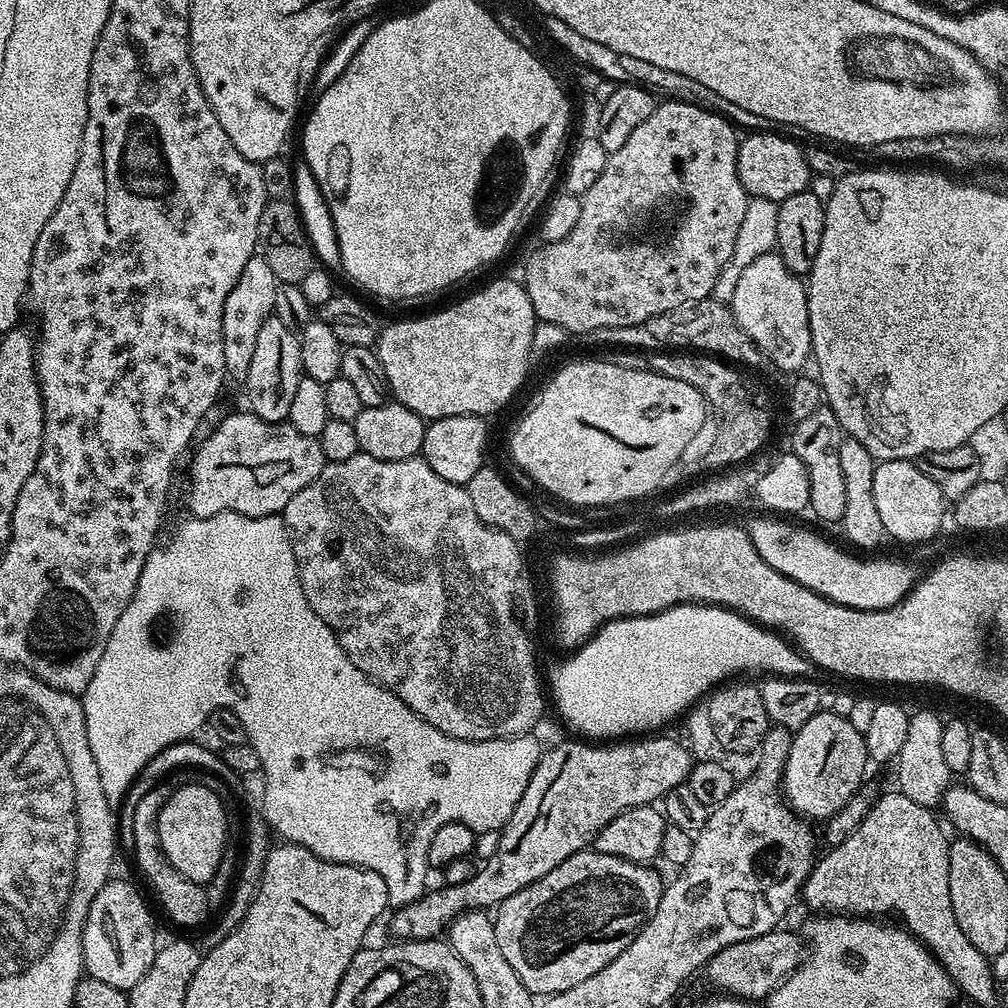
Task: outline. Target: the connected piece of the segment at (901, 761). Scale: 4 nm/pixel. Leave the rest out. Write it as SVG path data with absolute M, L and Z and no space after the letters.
M915 712L910 715L910 730L906 730L906 743L902 750L896 755L894 767L896 767L895 787L910 802L918 802L918 806L935 809L943 801L946 790L954 780L954 773L946 766L946 757L942 754L942 730L944 720L936 712Z

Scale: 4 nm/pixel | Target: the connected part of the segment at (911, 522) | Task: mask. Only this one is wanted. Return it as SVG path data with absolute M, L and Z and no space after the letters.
M882 460L874 470L874 502L889 537L900 544L924 544L940 532L946 520L946 501L937 484L922 474L916 460Z

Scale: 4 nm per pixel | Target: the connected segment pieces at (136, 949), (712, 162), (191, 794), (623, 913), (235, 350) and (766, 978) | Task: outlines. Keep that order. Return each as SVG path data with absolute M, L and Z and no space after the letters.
M109 879L90 902L84 923L84 970L109 986L131 990L150 970L158 949L156 924L144 896L124 880Z
M668 98L668 101L657 103L654 114L642 122L642 126L634 129L634 134L626 138L626 142L618 150L609 152L608 161L598 174L598 182L590 186L580 197L582 214L578 214L578 222L566 238L553 244L545 243L528 260L524 268L522 283L526 294L530 298L530 306L534 306L537 321L562 326L570 334L579 334L609 328L610 326L634 326L635 324L647 325L650 318L658 314L666 314L666 310L682 308L685 304L694 304L698 300L707 300L713 295L715 283L722 270L734 254L735 238L738 237L738 226L745 217L746 208L750 199L748 191L742 186L738 178L738 146L740 140L736 136L737 129L729 119L719 112L708 111L696 104L690 104L681 98Z
M201 782L177 786L158 814L158 838L170 866L195 884L211 882L214 874L221 871L220 860L226 851L224 843L230 840L228 819L218 795Z
M595 850L575 852L538 882L518 890L518 894L510 894L495 909L492 929L498 938L498 950L502 950L502 958L510 962L514 974L533 997L547 998L565 992L610 966L634 942L644 923L658 910L665 887L665 881L660 881L659 874L648 864L635 864Z
M255 255L246 262L242 274L238 274L238 282L234 282L234 290L226 294L226 306L222 310L222 354L224 355L224 371L236 382L243 382L250 370L250 362L254 359L254 346L258 342L258 333L262 331L262 322L274 313L274 294L278 281L274 270L266 263L262 255Z
M777 930L767 932L758 938L746 938L746 942L734 942L714 958L710 958L706 965L708 980L715 991L729 996L740 996L743 1000L763 1001L777 986L791 976L802 959L802 940L792 932Z

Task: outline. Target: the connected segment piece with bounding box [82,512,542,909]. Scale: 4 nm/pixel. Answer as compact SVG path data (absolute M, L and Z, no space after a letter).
M223 512L201 520L187 519L177 526L176 533L169 538L168 544L157 543L146 558L146 566L142 566L142 574L136 583L134 598L130 598L130 606L122 610L122 618L118 618L110 634L110 642L106 642L106 650L102 650L102 662L98 662L98 670L94 670L94 678L90 678L90 686L86 686L82 694L86 742L90 742L94 766L98 766L98 778L102 778L102 794L106 794L106 802L113 806L123 804L128 787L136 781L137 774L143 770L146 762L150 762L150 758L154 758L171 744L195 737L192 735L200 727L203 729L207 725L215 708L225 708L238 714L248 735L247 743L257 751L260 759L258 768L260 772L264 771L262 817L269 829L277 837L280 835L281 841L302 846L323 860L335 864L355 864L358 868L369 868L382 874L382 882L386 882L388 891L388 903L393 909L414 902L426 891L424 871L429 871L430 868L430 842L434 839L434 834L442 830L442 826L459 822L477 834L495 833L503 828L514 806L518 806L518 798L522 798L534 774L536 763L540 761L542 747L535 740L535 735L507 736L493 740L455 740L414 714L414 710L410 710L410 706L406 706L406 702L402 702L402 698L394 695L389 688L382 687L366 674L362 674L362 670L358 670L358 666L350 662L346 650L342 650L334 630L330 630L330 626L326 626L326 622L322 622L322 618L314 614L314 606L310 606L302 590L283 515L243 516L237 512Z

